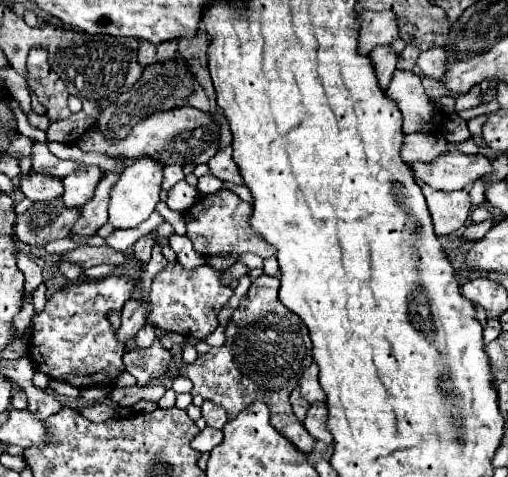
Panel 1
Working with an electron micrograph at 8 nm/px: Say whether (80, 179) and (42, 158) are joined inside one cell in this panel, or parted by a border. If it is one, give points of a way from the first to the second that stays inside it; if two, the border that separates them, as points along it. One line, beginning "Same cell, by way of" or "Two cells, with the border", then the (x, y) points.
Two cells, with the border (61, 179), (65, 179), (65, 176), (71, 174), (72, 171), (75, 171), (77, 168), (79, 168), (79, 165)

